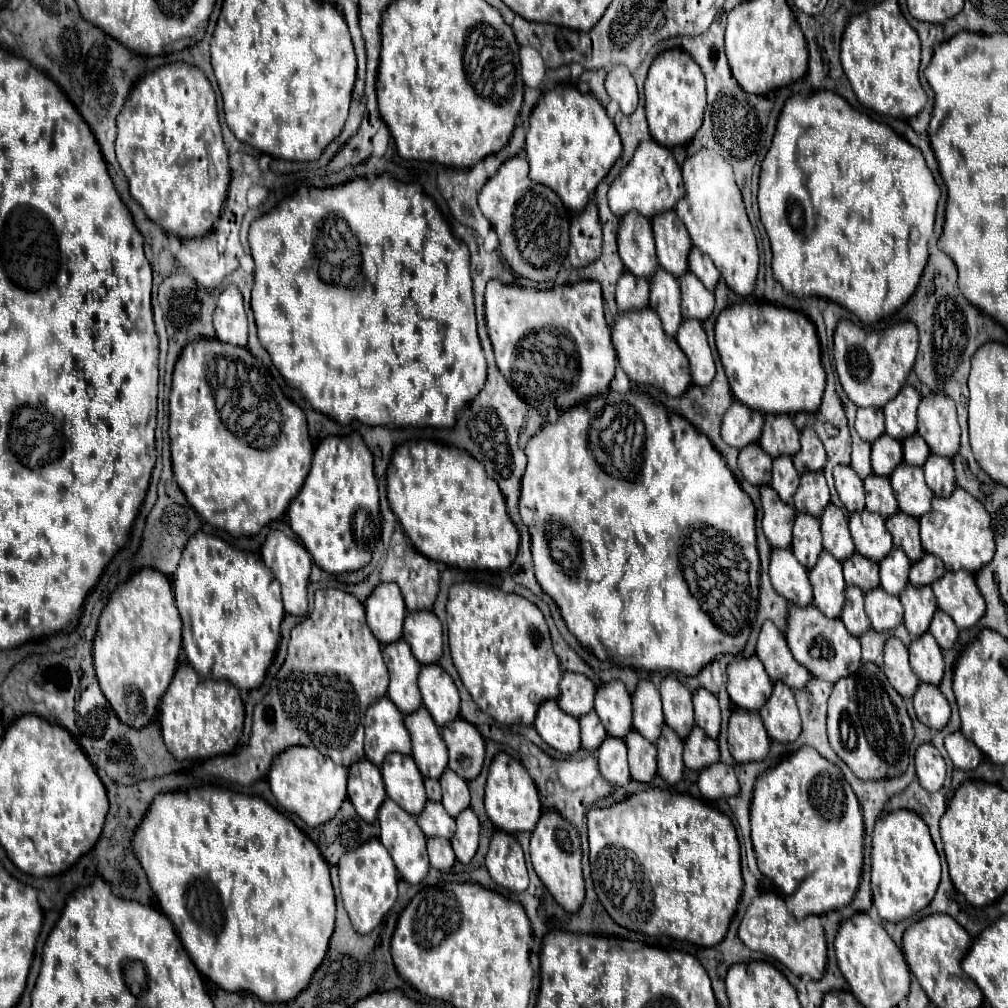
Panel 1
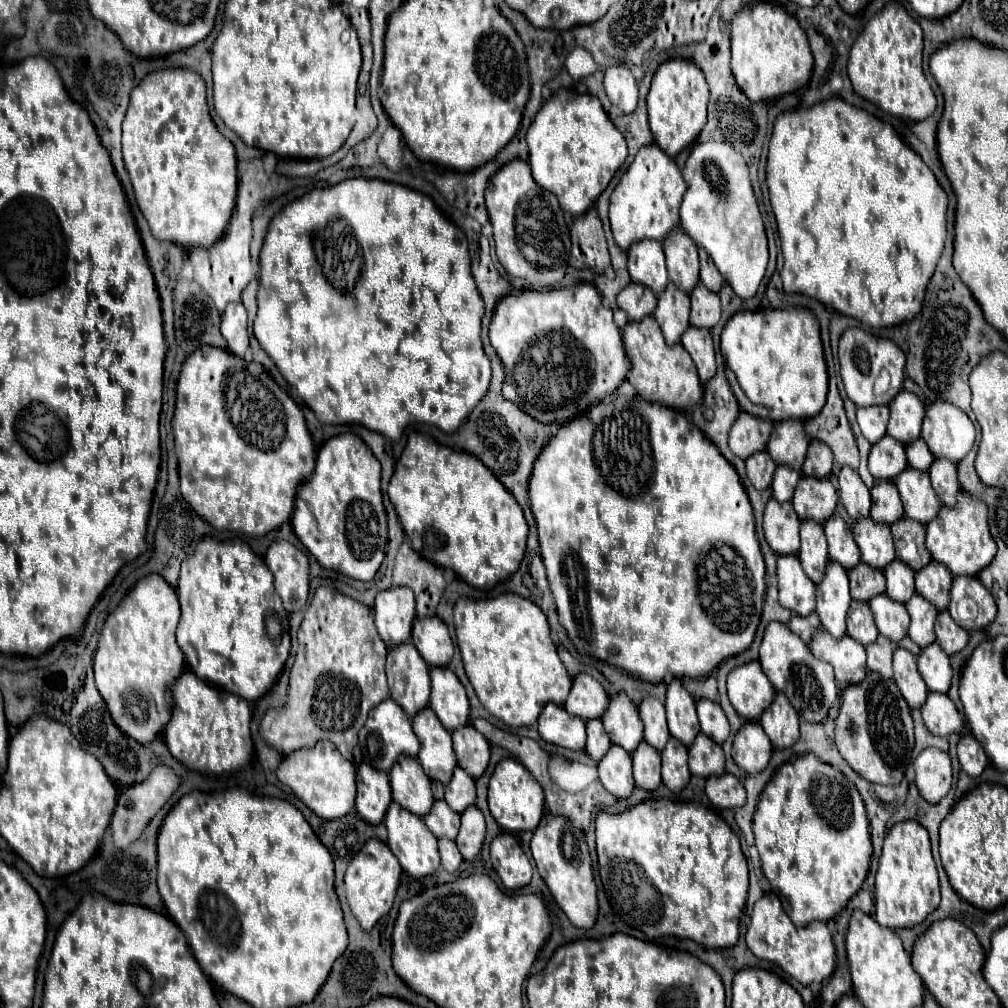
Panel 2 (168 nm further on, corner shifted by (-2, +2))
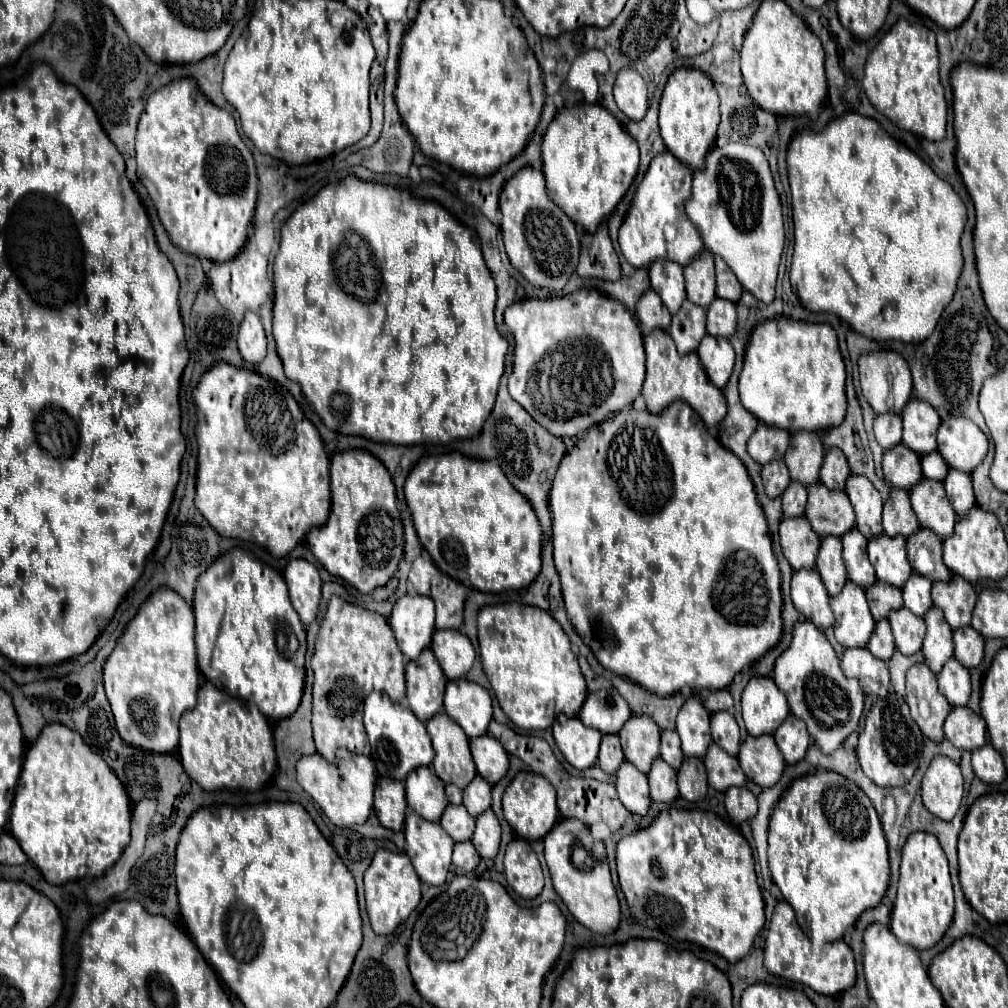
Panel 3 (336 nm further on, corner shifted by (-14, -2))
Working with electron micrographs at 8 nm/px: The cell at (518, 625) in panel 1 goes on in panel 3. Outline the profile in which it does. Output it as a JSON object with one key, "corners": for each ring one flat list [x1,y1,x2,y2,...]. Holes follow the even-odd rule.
{"corners":[[518,603,484,607,478,613,478,641,482,665,496,693,496,699,502,711,520,729,548,729,560,713,564,713,566,717,578,715,586,697,586,681,584,675,580,673,578,659,570,649,568,635,560,629,560,625,556,625,556,621,552,621,548,613,544,613,538,607]]}

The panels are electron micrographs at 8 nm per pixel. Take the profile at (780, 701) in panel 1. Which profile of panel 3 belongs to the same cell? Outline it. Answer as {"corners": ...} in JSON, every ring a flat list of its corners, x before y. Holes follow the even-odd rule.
{"corners":[[788,715,786,721,778,727,778,731,774,733,774,739,788,765,796,765,798,761,802,761,804,753,810,745,810,735,806,731,804,721,800,721,792,715]]}

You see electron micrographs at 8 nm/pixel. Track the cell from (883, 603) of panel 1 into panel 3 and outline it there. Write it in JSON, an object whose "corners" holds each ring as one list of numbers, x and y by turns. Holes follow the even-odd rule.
{"corners":[[896,609,888,617,892,631,894,631,894,641,896,649,904,655,914,655,922,649,922,641,926,635,926,623,924,619,916,617,908,609]]}

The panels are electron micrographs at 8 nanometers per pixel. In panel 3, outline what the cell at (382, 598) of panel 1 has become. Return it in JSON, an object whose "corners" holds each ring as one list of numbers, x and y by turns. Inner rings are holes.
{"corners":[[404,595,394,603,390,627,398,647,408,659,416,659,430,645,434,633,434,605,424,595]]}

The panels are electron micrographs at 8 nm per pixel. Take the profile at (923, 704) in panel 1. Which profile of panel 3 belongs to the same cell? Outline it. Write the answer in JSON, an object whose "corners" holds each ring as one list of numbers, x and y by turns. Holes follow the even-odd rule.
{"corners":[[954,707,944,721,946,739,960,751,974,751,986,745,986,721,968,707]]}

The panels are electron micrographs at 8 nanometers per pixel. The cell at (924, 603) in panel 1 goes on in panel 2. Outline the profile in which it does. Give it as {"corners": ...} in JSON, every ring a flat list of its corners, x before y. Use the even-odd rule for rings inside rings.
{"corners":[[914,593,910,601,904,603,908,613,910,613,910,631,908,637,918,643,920,647,926,647,930,643,936,641,934,635,934,621,938,615,938,609,926,601,924,597,920,597,920,593]]}

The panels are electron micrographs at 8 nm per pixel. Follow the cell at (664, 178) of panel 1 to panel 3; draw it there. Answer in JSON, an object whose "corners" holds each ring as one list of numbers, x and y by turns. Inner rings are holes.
{"corners":[[670,151,656,155,618,233,620,251,632,267,648,269,656,259,674,261,680,267,686,267,706,251,704,241,700,241,700,231,688,221,688,217,684,217,684,201,690,197,690,193,692,169,680,163]]}

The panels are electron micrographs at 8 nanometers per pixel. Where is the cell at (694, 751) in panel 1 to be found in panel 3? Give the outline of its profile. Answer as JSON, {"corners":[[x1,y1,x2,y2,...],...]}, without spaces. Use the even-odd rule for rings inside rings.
{"corners":[[716,743,708,747,708,753,704,757,706,773,708,773,708,785,716,791,726,791,730,787,742,787,746,777,744,771,738,765,738,759,724,753]]}

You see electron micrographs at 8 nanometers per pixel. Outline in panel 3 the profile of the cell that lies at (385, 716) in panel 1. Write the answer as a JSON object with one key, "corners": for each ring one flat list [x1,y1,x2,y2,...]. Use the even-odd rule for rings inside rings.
{"corners":[[374,691,364,697,364,725,366,733,370,737,372,745,372,755,370,759,374,761,374,767,380,777,392,777,396,781,404,781,404,777,422,765,432,765,432,743,428,737,428,731,424,729,424,723,416,719,416,715,400,705,392,703,388,695]]}

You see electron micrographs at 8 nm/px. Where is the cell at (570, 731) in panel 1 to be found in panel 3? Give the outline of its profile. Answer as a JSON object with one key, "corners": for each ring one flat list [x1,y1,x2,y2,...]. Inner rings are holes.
{"corners":[[556,717,552,725,552,735,566,757,566,761,576,769,588,769,596,765,598,747,600,747,600,733,596,729,586,727,578,717]]}

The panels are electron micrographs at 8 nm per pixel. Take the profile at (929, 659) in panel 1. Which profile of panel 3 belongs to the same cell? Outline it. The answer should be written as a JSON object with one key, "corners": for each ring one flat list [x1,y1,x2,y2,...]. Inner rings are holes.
{"corners":[[950,659,938,675,938,687,952,707,964,707,972,693,970,671,964,669,956,659]]}

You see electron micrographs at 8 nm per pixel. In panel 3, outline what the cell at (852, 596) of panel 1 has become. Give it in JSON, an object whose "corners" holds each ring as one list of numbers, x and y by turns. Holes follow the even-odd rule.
{"corners":[[888,619,876,623,876,629,874,629,874,635,868,643,868,649,876,659,882,659,882,661,888,661,888,657,892,657,896,647,894,647,894,637,892,637,892,629,888,625]]}

